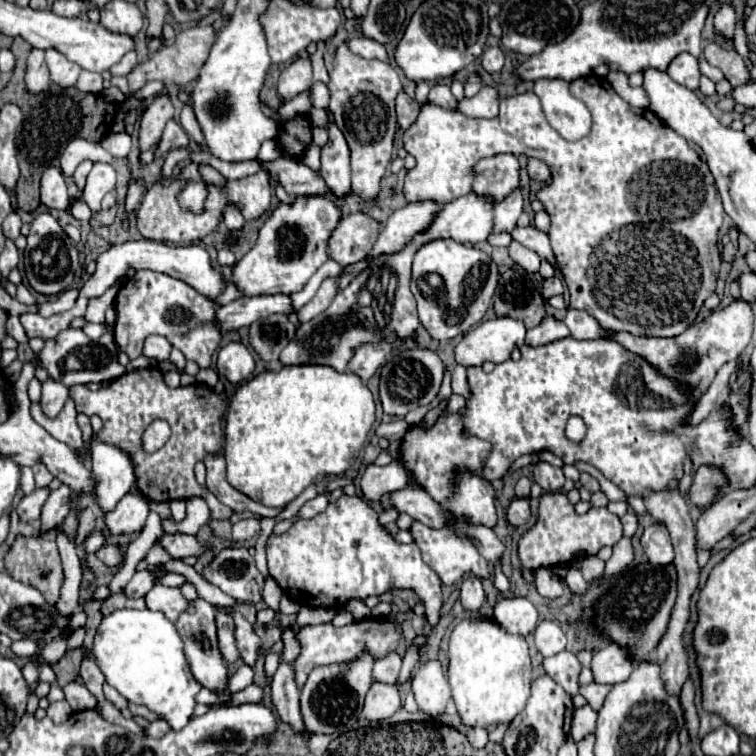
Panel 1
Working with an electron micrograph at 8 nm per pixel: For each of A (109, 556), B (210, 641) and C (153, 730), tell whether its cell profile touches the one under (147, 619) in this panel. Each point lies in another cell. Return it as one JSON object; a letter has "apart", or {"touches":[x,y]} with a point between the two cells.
{"A":"apart","B":{"touches":[186,656]},"C":{"touches":[166,722]}}

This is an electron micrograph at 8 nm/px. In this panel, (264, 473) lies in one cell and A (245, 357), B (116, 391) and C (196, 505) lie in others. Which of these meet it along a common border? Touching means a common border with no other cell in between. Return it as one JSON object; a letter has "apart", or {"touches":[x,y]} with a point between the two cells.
{"A":{"touches":[248,378]},"B":{"touches":[223,439]},"C":"apart"}

